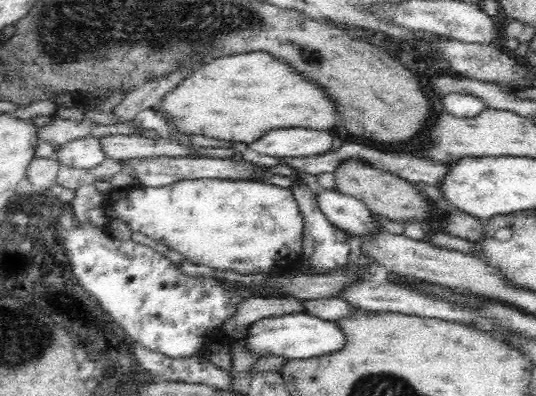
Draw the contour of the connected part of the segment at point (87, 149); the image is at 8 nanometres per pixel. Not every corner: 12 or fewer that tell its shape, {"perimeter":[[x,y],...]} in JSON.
{"perimeter":[[85,136],[53,151],[58,165],[92,169],[106,157],[98,136]]}

